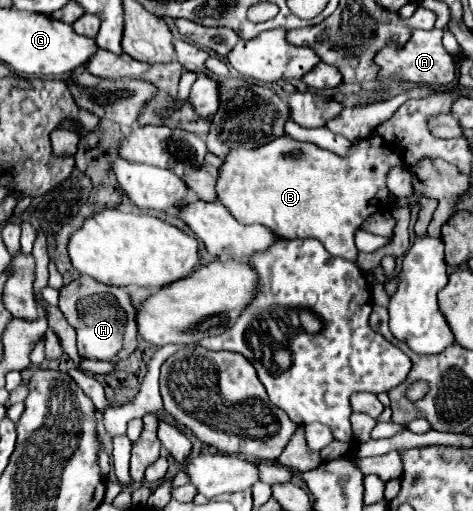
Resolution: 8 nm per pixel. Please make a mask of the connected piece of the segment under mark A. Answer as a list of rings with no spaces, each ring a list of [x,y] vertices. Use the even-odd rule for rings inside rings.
[[[440,29],[414,31],[412,39],[404,47],[398,47],[398,49],[396,47],[386,47],[376,55],[374,61],[380,65],[382,81],[406,79],[406,81],[412,81],[412,83],[418,83],[418,85],[444,87],[444,85],[452,85],[454,79],[456,79],[454,61],[442,45],[442,31]]]

